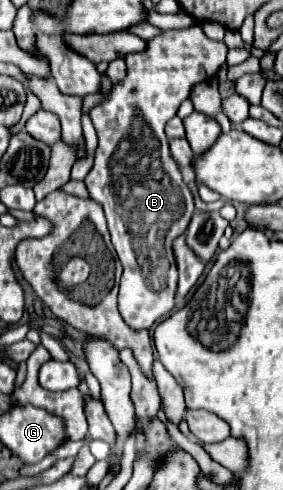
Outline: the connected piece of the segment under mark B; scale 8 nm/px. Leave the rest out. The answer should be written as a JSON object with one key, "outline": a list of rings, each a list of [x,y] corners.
{"outline":[[[198,24],[182,30],[162,30],[146,42],[144,52],[132,52],[126,60],[126,78],[116,82],[110,96],[92,108],[90,118],[98,134],[98,148],[94,154],[94,166],[86,176],[86,188],[90,198],[100,202],[108,220],[112,244],[122,262],[122,280],[118,293],[118,310],[124,322],[132,330],[152,328],[160,318],[168,316],[174,308],[178,268],[172,256],[172,244],[176,236],[182,236],[194,214],[194,196],[188,184],[182,180],[178,164],[172,160],[169,139],[164,132],[166,122],[176,116],[178,106],[190,96],[190,88],[204,82],[218,72],[226,60],[228,46],[224,42],[210,40]]]}

